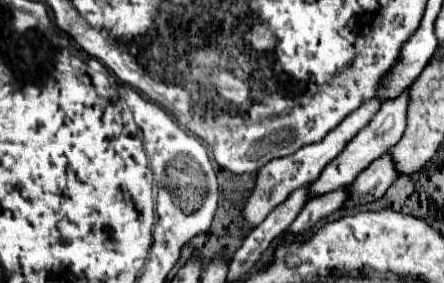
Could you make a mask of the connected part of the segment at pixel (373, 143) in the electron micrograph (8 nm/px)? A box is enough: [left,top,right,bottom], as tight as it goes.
[308,93,408,199]

